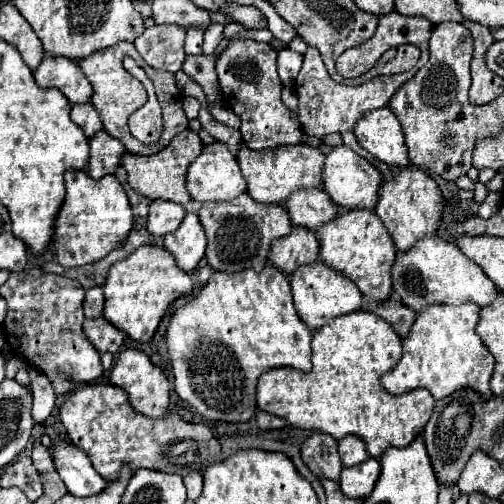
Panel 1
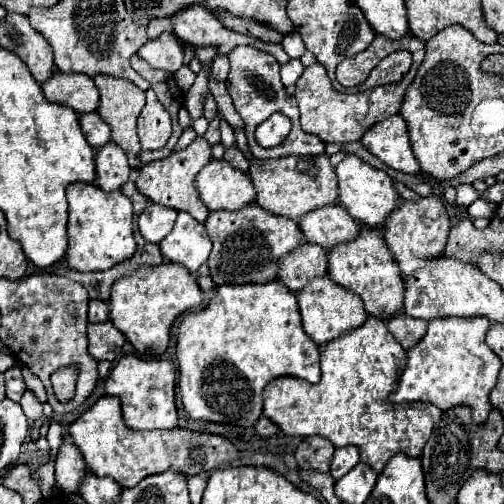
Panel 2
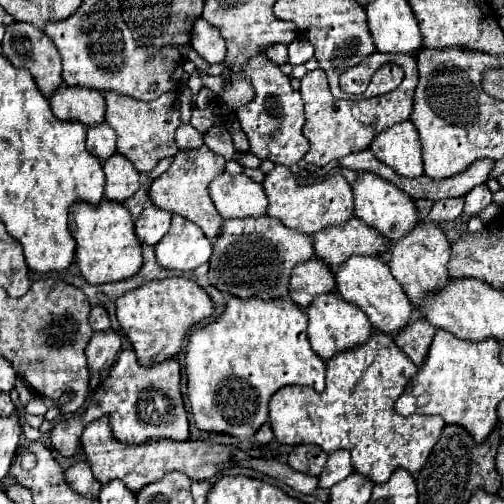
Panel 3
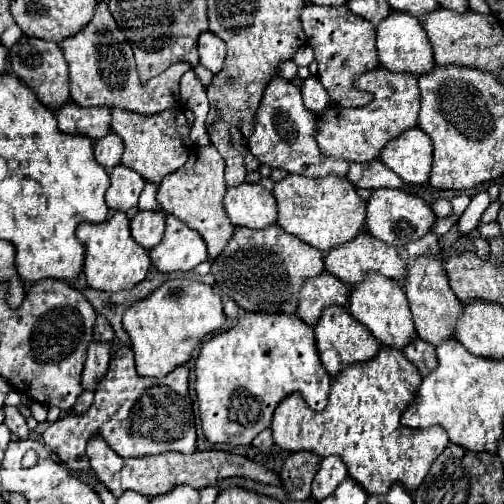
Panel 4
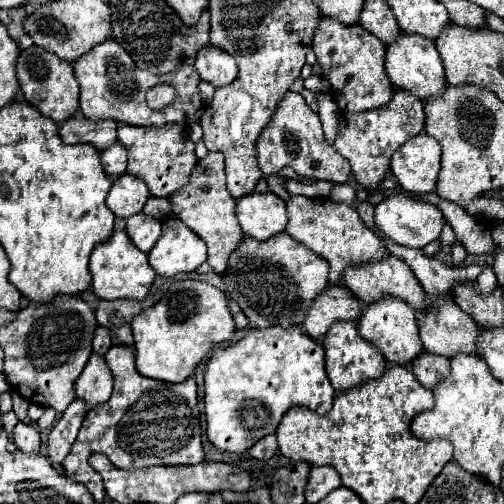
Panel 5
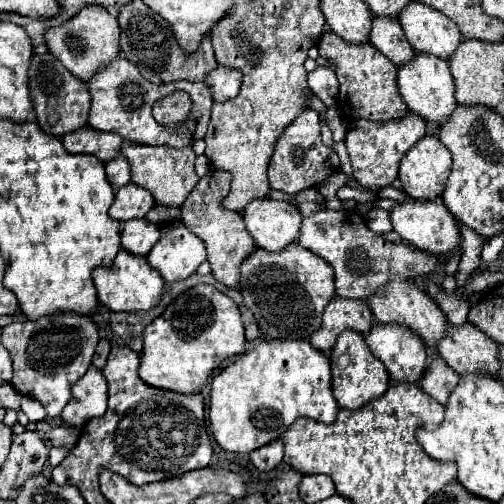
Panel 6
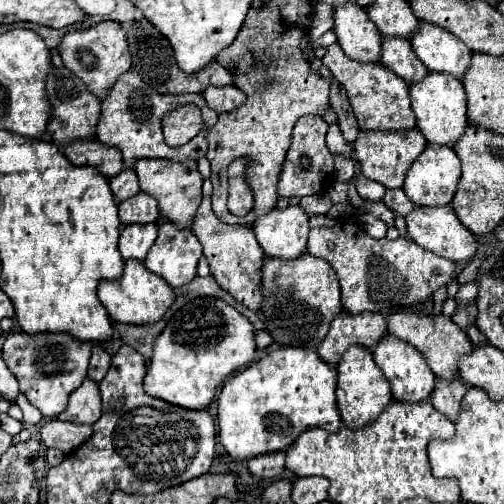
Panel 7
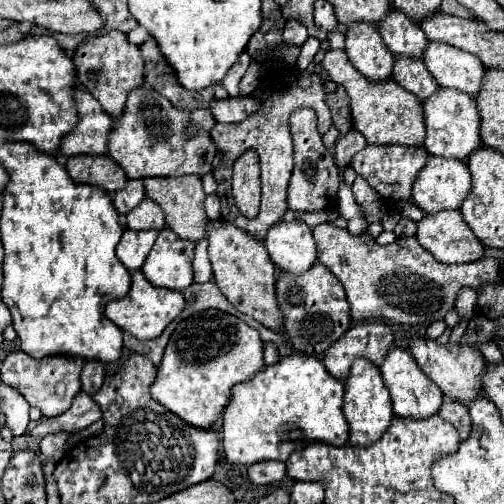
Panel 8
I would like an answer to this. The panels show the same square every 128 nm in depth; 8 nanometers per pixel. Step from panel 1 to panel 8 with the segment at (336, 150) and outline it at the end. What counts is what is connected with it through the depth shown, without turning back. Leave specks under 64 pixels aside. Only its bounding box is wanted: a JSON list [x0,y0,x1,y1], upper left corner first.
[416,210,484,262]

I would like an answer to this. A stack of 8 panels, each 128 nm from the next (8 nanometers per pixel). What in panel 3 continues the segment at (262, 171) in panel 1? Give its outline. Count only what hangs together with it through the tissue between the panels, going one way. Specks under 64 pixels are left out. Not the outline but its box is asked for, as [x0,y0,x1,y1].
[262,164,354,236]

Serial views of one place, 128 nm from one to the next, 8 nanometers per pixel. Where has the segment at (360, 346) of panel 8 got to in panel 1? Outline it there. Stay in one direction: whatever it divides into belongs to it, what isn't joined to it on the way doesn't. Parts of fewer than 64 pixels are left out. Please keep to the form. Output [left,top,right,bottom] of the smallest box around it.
[268,226,318,274]

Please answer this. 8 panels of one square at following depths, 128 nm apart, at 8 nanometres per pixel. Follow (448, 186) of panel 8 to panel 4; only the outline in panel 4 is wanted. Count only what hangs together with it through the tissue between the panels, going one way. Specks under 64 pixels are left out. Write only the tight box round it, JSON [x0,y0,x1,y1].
[380,128,432,184]

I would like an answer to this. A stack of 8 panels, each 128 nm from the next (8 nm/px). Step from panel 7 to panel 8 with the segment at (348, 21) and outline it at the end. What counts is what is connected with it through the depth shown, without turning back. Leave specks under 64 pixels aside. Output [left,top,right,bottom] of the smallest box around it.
[346,22,394,80]

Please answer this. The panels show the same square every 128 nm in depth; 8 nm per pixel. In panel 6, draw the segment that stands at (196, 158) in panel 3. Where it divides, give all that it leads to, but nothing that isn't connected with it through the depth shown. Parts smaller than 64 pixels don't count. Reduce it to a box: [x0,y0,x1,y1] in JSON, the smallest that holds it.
[182,168,256,288]

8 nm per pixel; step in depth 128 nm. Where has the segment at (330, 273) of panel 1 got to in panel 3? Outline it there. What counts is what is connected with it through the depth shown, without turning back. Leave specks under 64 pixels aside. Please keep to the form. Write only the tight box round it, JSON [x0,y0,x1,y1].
[306,292,372,360]

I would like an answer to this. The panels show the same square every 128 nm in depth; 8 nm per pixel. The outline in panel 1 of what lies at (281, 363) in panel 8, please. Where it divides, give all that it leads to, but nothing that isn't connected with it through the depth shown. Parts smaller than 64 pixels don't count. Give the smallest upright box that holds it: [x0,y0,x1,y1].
[164,266,312,422]

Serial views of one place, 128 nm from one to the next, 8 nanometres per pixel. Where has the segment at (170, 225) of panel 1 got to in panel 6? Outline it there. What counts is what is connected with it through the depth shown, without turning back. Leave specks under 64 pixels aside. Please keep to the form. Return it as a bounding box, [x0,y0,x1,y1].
[122,218,160,256]

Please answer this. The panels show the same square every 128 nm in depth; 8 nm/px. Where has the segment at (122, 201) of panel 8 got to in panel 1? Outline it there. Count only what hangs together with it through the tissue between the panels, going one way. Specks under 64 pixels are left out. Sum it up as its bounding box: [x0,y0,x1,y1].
[70,102,102,138]

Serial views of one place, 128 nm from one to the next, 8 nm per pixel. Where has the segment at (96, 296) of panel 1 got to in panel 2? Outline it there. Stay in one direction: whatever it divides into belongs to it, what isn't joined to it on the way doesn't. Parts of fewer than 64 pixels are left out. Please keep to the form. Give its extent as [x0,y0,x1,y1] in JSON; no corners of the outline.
[88,300,108,322]

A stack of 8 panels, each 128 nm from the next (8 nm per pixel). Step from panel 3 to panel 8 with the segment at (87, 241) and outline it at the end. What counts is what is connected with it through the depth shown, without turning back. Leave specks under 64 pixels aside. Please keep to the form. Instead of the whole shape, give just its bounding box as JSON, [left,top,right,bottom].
[104,270,184,340]

